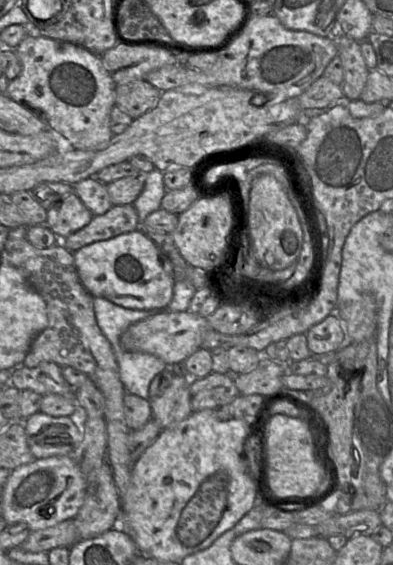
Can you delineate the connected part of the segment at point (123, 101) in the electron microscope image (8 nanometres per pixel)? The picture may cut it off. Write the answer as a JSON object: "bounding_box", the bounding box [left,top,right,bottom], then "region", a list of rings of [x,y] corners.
{"bounding_box":[116,79,161,120],"region":[[[144,79],[133,80],[116,87],[116,106],[133,120],[153,109],[161,96],[161,90]]]}

